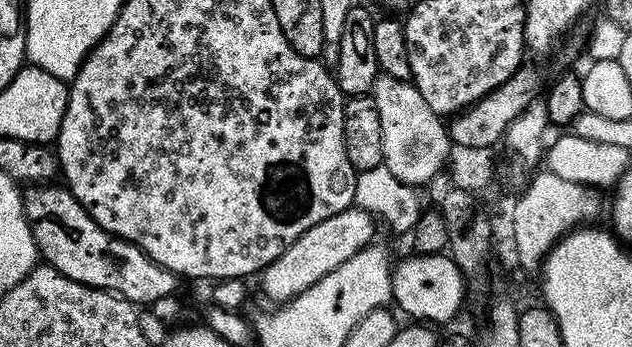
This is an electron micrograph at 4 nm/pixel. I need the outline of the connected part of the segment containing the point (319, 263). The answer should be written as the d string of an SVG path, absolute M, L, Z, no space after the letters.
M355 205L328 217L328 221L312 225L312 229L305 231L293 245L284 249L284 253L280 253L280 257L276 257L276 261L272 261L260 272L263 293L275 299L273 302L278 305L304 293L316 281L344 265L344 261L351 259L357 251L371 246L375 242L374 223L375 216Z

